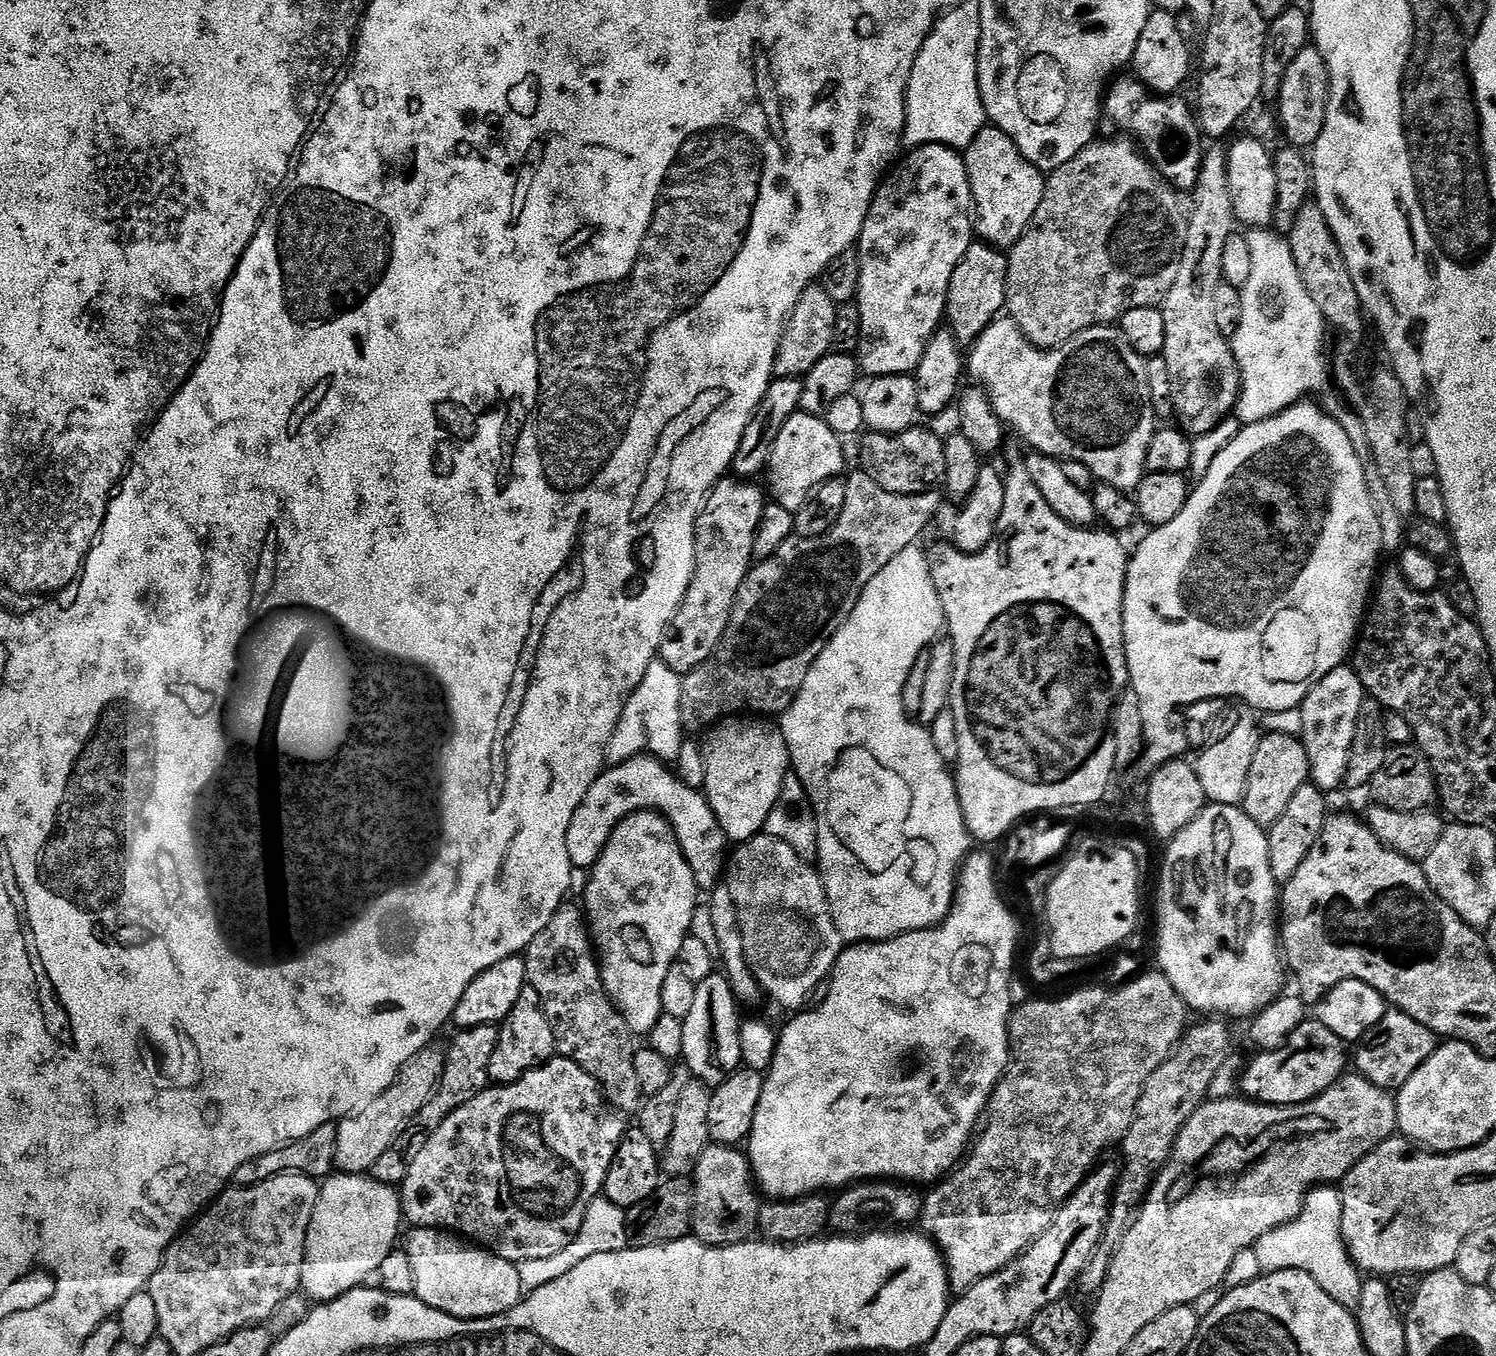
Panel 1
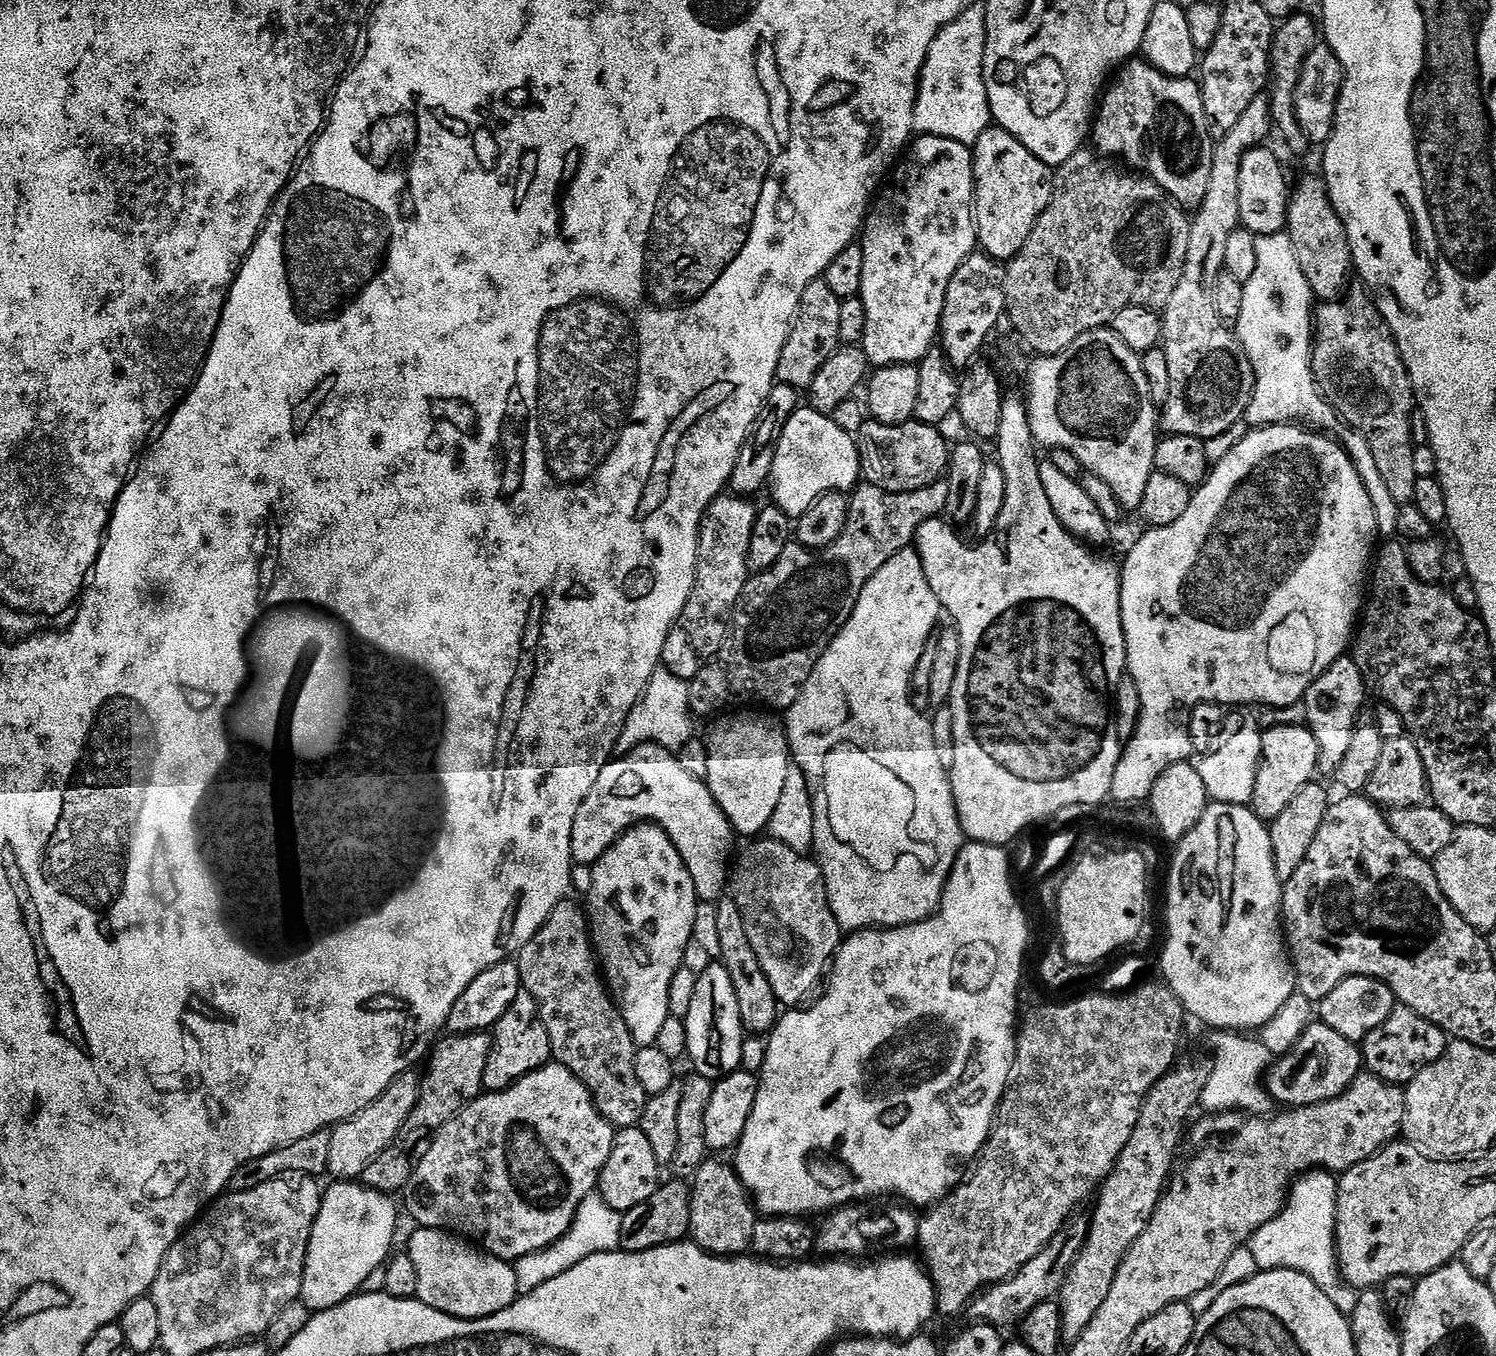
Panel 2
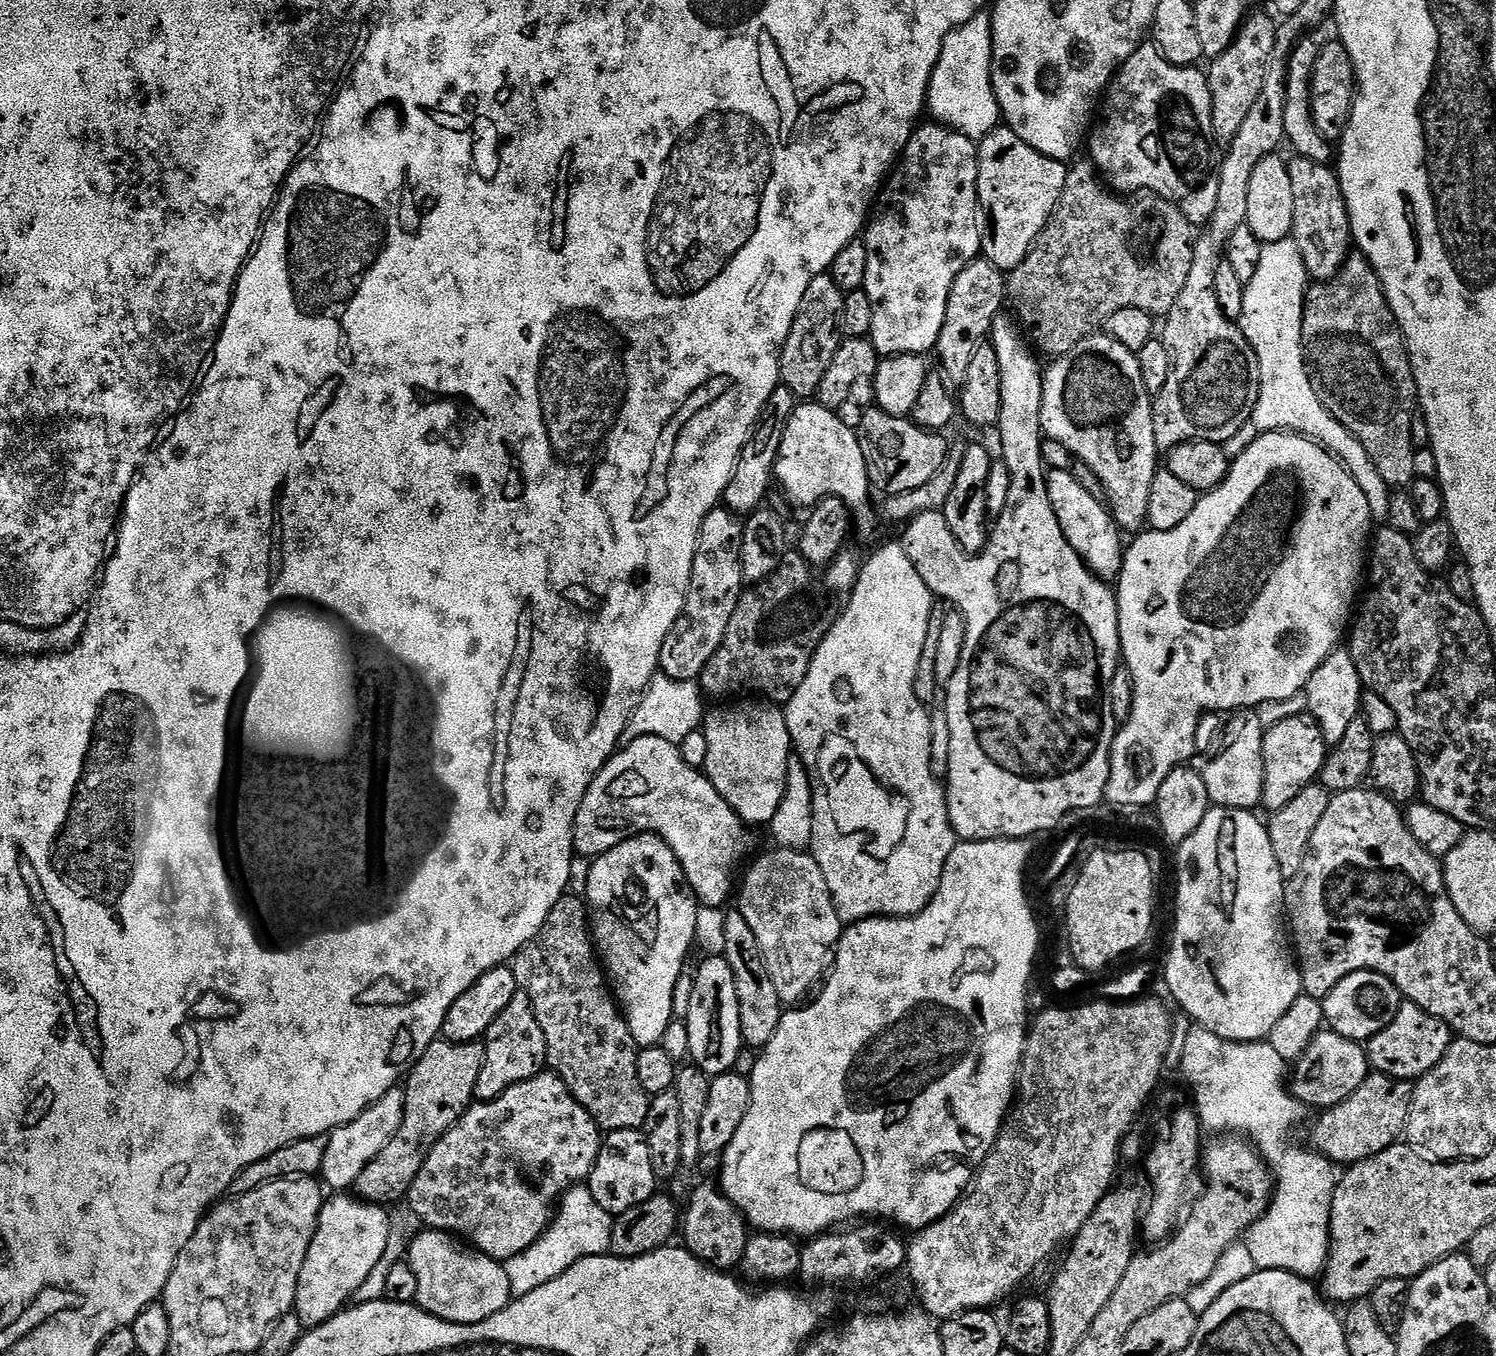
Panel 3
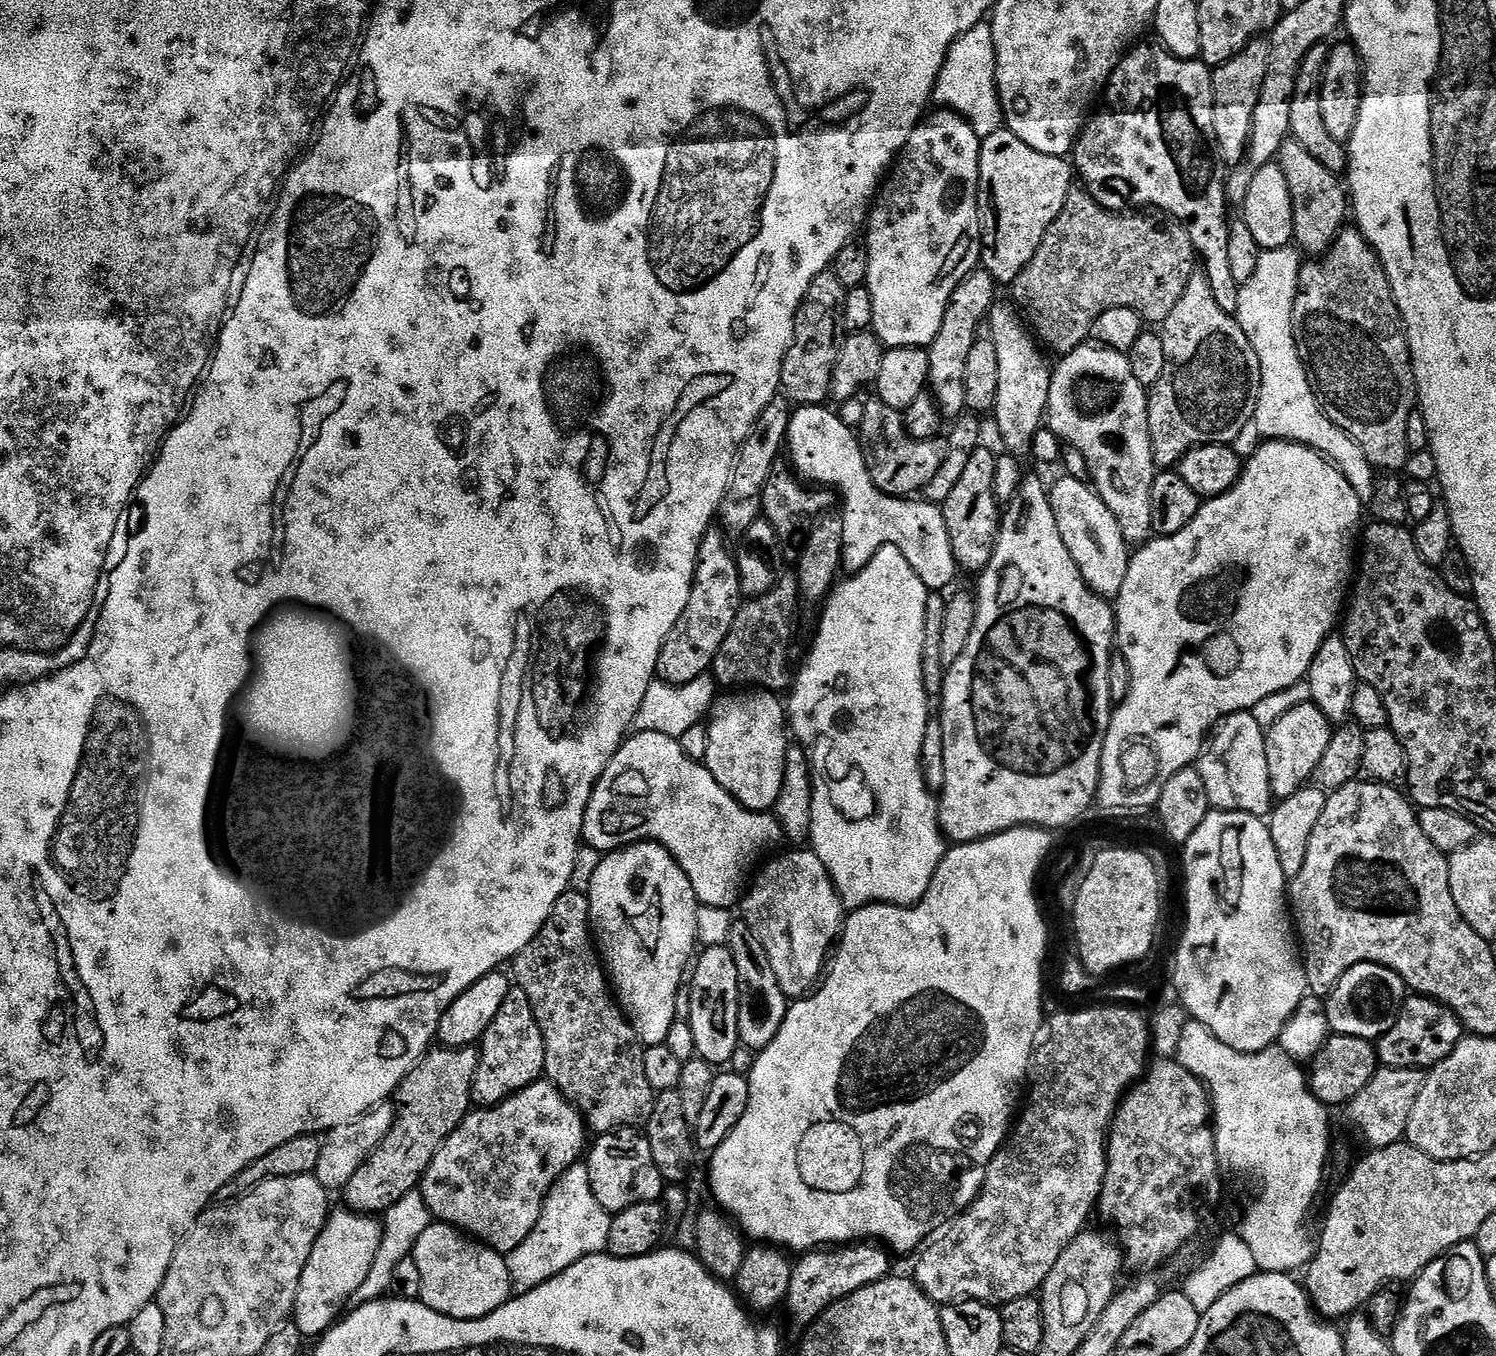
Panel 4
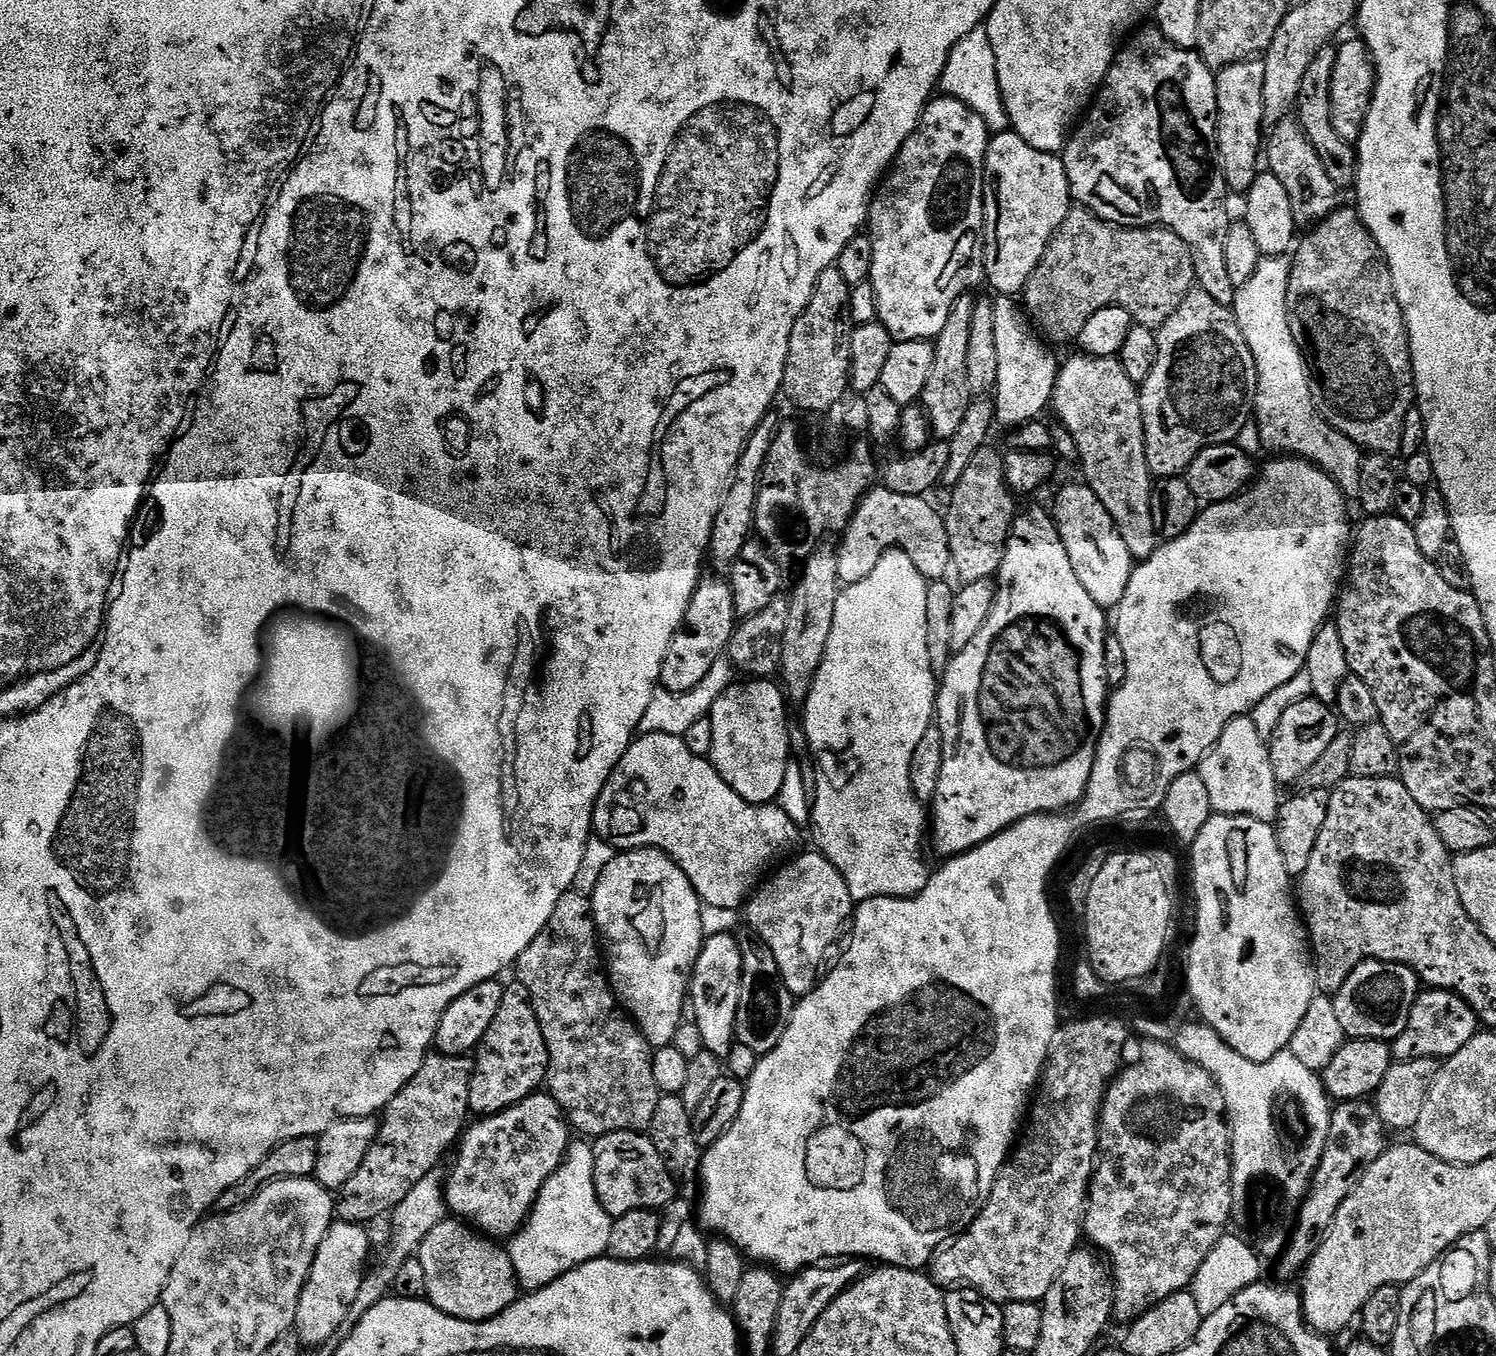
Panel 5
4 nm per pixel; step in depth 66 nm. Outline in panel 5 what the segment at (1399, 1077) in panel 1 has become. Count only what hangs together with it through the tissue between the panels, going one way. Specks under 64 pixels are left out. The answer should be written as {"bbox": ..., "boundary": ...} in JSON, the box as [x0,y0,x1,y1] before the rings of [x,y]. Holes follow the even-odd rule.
{"bbox":[1390,988,1480,1062],"boundary":[[[1428,988],[1417,996],[1406,1022],[1406,1030],[1391,1041],[1390,1047],[1397,1061],[1430,1058],[1443,1062],[1449,1056],[1458,1054],[1458,1050],[1462,1050],[1462,1046],[1476,1036],[1480,1027],[1480,1019],[1463,998],[1441,988]]]}

